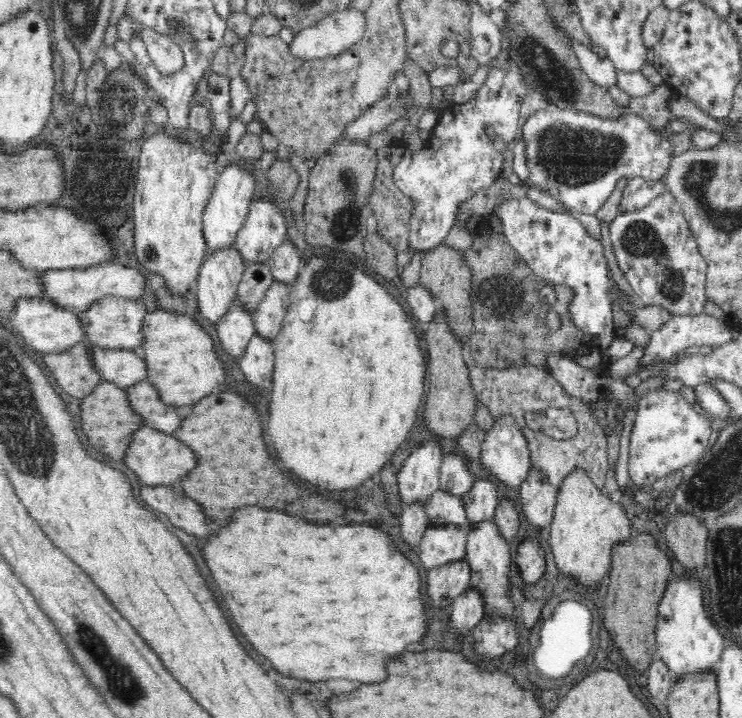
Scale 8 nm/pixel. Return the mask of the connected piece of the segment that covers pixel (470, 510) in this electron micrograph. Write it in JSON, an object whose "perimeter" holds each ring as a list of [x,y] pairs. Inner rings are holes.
{"perimeter":[[[490,479],[475,481],[468,494],[463,496],[462,505],[466,511],[466,531],[475,524],[492,521],[499,503],[497,486]]]}

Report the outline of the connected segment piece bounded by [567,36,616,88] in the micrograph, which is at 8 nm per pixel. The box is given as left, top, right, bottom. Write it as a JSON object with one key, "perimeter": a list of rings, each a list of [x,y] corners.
{"perimeter":[[[567,36],[568,43],[578,57],[582,70],[600,87],[616,85],[616,68],[608,58],[600,58],[591,47],[587,47]]]}

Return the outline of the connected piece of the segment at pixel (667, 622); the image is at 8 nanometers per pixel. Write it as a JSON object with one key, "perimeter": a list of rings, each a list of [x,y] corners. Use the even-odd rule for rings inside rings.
{"perimeter":[[[673,577],[663,592],[657,614],[655,628],[655,654],[668,667],[672,684],[684,675],[699,675],[714,672],[713,666],[720,662],[725,648],[724,638],[718,627],[710,621],[703,603],[703,587],[701,580],[692,577]]]}

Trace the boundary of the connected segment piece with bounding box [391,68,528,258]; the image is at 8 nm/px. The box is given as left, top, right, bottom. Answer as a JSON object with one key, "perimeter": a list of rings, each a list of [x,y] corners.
{"perimeter":[[[502,68],[490,69],[485,82],[474,92],[473,97],[470,100],[460,104],[456,103],[449,105],[448,110],[440,113],[438,122],[430,132],[429,142],[426,143],[426,145],[421,149],[422,152],[418,152],[418,150],[416,150],[416,152],[412,154],[412,160],[410,160],[410,154],[408,154],[408,156],[403,156],[400,159],[400,162],[394,167],[394,170],[392,170],[392,181],[394,181],[394,184],[397,186],[397,188],[404,192],[404,194],[411,196],[413,200],[415,200],[413,202],[414,208],[412,209],[411,214],[411,229],[408,238],[407,249],[410,254],[410,258],[412,258],[414,255],[420,255],[420,258],[422,258],[424,255],[430,253],[431,250],[437,249],[438,246],[444,244],[444,239],[449,234],[452,226],[455,225],[455,217],[461,204],[469,200],[481,188],[492,186],[498,181],[501,176],[502,162],[504,157],[502,154],[497,153],[500,152],[500,148],[496,148],[494,144],[496,144],[496,142],[498,142],[498,144],[500,144],[500,142],[502,142],[502,144],[508,144],[513,142],[512,140],[516,138],[516,134],[520,134],[520,107],[522,106],[524,99],[527,97],[527,93],[527,87],[524,85],[524,81],[522,81],[522,77],[520,77],[518,70],[515,70],[514,68],[511,70],[505,70]]]}

